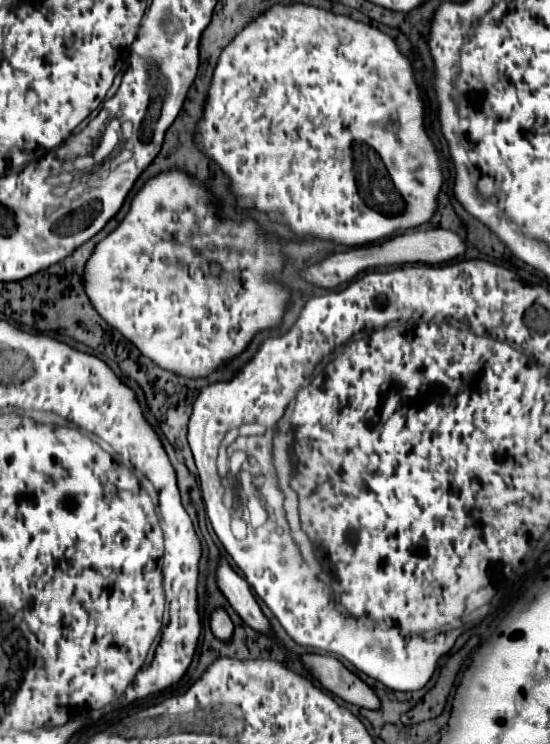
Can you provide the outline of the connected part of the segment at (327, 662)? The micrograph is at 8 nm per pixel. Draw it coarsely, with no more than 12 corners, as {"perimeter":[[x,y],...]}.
{"perimeter":[[304,653],[300,661],[324,689],[364,709],[380,699],[336,657]]}

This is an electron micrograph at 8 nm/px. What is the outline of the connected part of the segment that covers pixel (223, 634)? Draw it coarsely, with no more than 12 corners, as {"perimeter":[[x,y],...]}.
{"perimeter":[[224,609],[212,615],[216,639],[230,643],[234,625]]}

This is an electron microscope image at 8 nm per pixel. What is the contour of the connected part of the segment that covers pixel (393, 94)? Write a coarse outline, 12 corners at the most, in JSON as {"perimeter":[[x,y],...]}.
{"perimeter":[[274,5],[196,141],[296,235],[374,243],[442,187],[394,39]]}

